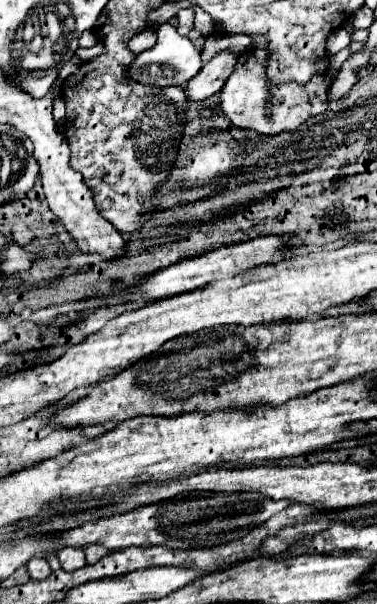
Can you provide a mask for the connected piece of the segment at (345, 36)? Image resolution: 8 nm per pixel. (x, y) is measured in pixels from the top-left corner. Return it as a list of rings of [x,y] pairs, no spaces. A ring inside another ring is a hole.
[[[339,27],[329,35],[326,41],[326,53],[329,57],[339,53],[341,49],[345,49],[351,43],[351,35],[347,33],[347,29]]]

